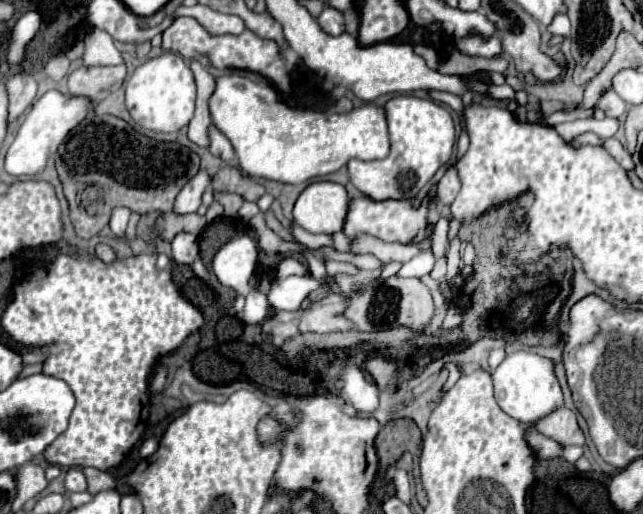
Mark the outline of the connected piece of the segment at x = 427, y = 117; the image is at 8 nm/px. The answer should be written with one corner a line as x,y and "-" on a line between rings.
396,95
384,105
384,115
390,133
390,153
380,161
348,161
350,181
360,193
374,201
384,199
412,199
420,189
444,167
454,149
454,123
450,113
430,99
414,95

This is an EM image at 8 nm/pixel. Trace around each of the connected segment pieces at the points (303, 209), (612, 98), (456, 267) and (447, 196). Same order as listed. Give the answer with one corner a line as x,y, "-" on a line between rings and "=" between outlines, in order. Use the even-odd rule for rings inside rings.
334,181
310,183
294,205
294,221
310,233
334,233
344,225
348,193
=
608,89
608,91
598,99
598,103
596,103
594,107
586,109
586,115
592,117
596,109
602,109
608,117
620,117
620,115
624,115
624,111
626,111
626,101
624,101
622,97
618,97
612,89
=
454,237
452,247
450,247
450,255
448,255
448,273
446,273
446,279
454,279
454,277
460,275
460,253
458,253
458,243
460,243
460,239
=
450,165
450,167
444,171
442,179
438,181
438,197
440,197
440,201
442,201
444,205
450,205
450,203
456,199
458,191
460,191
458,169
456,169
454,165

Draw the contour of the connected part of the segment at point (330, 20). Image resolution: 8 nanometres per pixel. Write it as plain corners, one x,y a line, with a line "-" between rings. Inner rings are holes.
326,7
320,17
320,27
330,33
330,35
340,35
344,33
344,15
338,11
338,9
332,9
332,7

